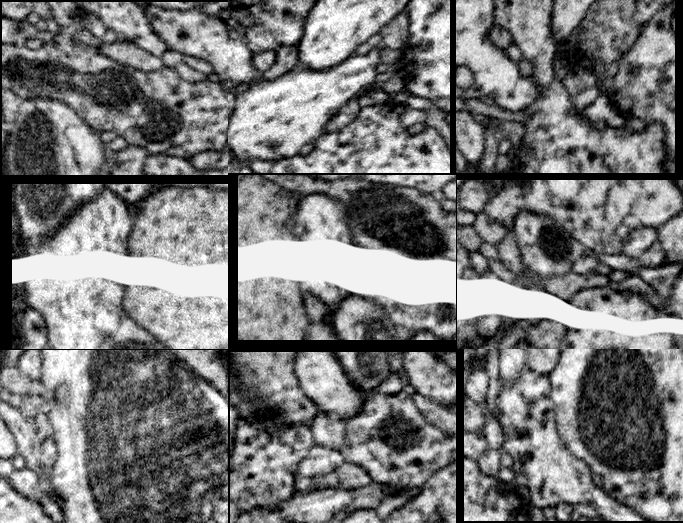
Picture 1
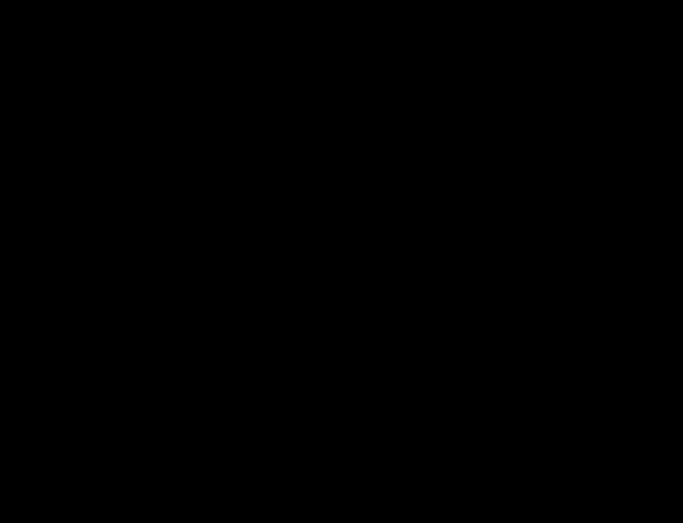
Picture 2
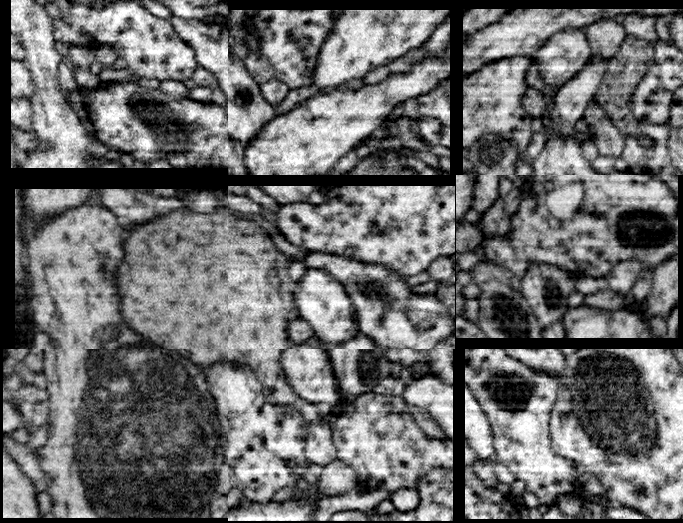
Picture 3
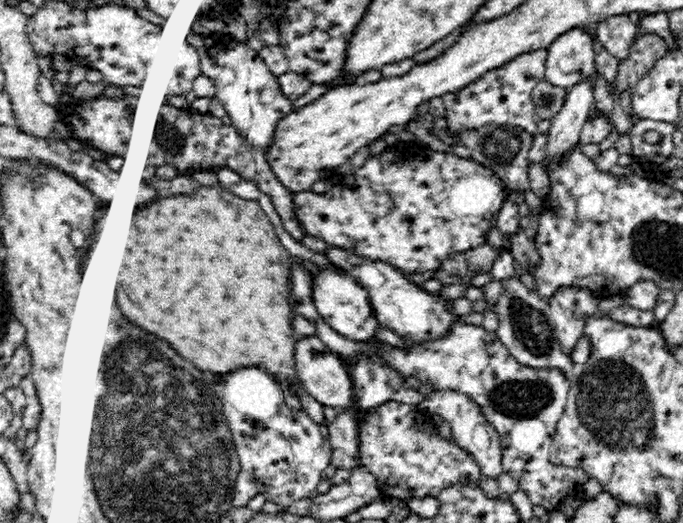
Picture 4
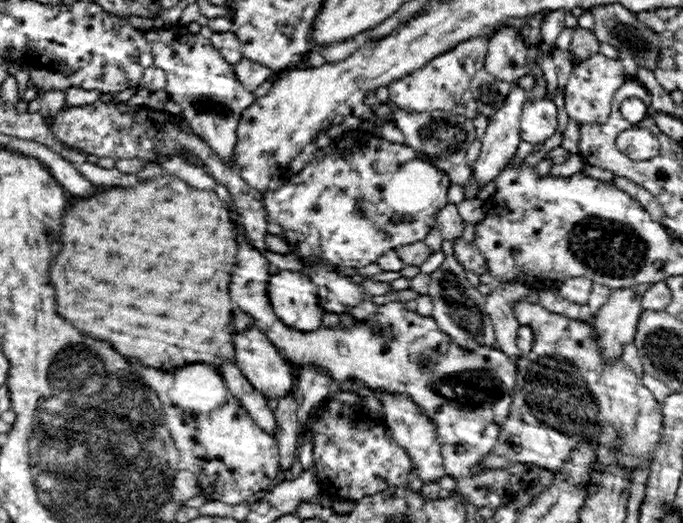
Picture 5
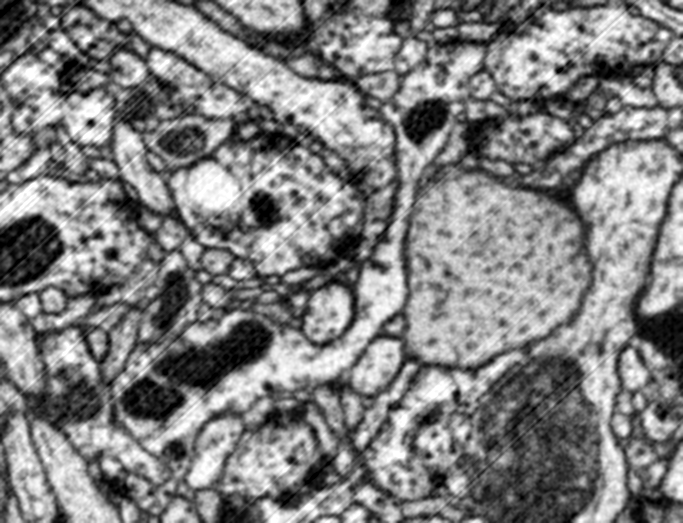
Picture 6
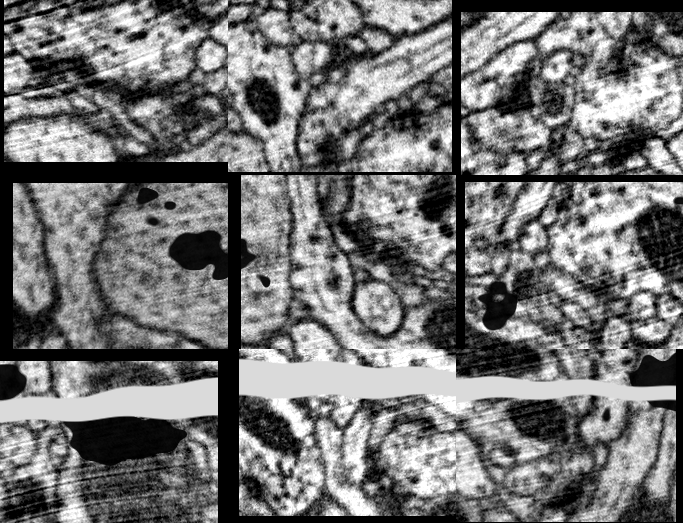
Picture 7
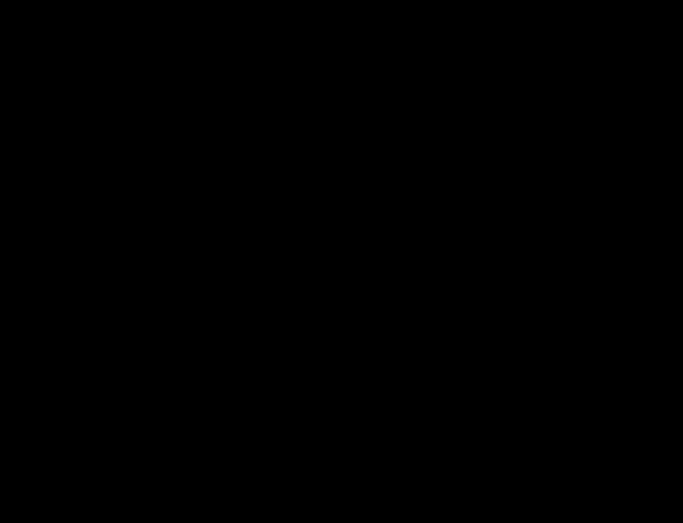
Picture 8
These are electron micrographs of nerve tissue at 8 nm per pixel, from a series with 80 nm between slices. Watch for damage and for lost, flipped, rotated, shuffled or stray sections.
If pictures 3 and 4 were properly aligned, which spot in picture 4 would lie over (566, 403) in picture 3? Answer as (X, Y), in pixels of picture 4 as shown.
(569, 410)

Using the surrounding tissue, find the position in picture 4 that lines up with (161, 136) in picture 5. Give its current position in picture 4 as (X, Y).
(207, 142)

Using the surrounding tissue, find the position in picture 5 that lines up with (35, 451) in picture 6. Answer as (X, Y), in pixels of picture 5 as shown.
(610, 453)

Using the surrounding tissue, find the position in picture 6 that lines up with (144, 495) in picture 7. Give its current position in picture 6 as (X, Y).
(530, 471)

